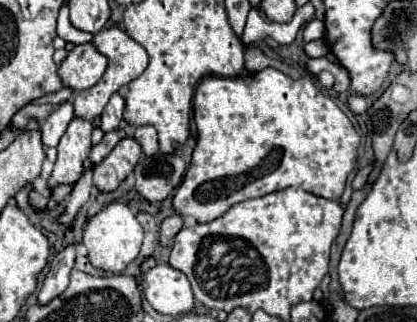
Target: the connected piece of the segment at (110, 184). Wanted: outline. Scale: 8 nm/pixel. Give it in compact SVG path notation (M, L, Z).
M130 136L122 138L116 144L116 148L94 168L94 186L100 192L116 190L134 170L140 158L142 158L140 144Z

